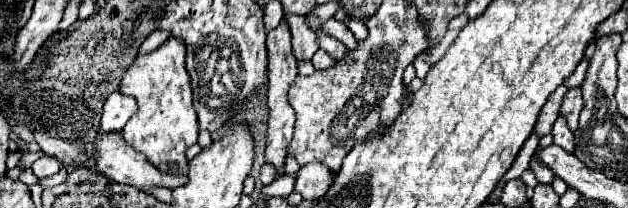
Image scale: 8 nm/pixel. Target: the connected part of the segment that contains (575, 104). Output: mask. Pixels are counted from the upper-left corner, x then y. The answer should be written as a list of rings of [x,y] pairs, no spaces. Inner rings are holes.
[[[573,87],[567,91],[567,95],[563,97],[563,105],[561,105],[561,115],[567,117],[569,129],[575,131],[577,129],[577,119],[579,113],[583,109],[583,99],[581,99],[581,87]]]

